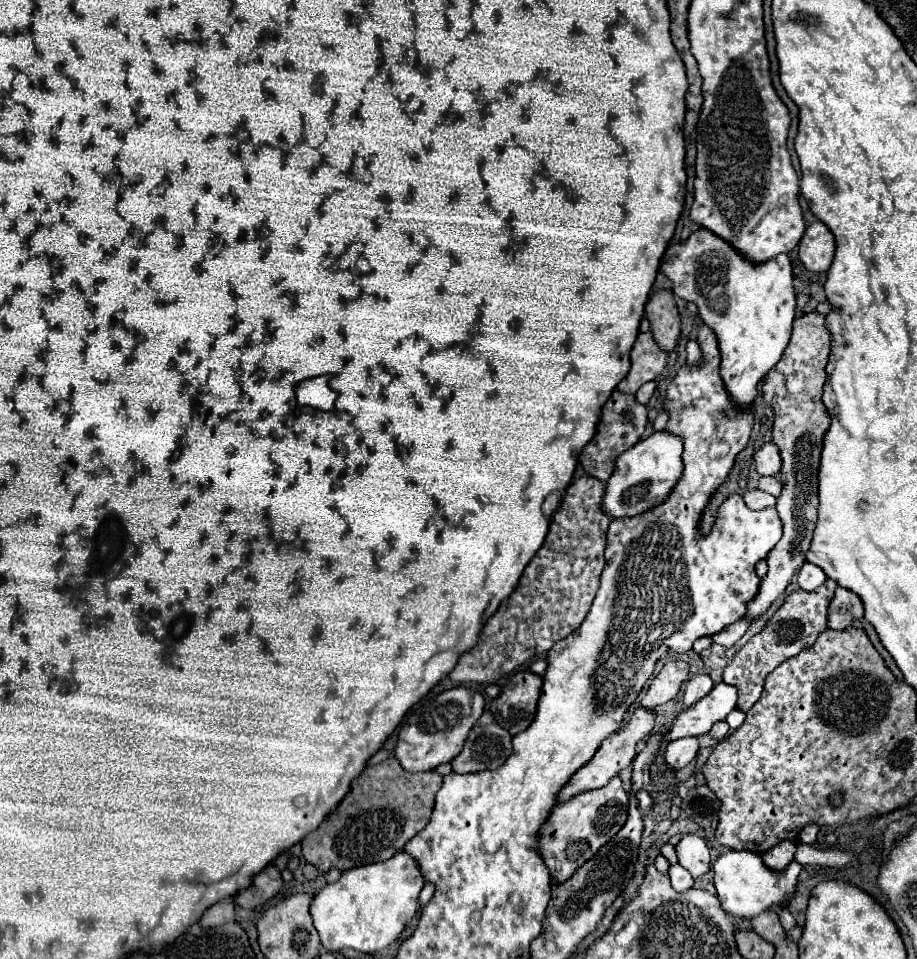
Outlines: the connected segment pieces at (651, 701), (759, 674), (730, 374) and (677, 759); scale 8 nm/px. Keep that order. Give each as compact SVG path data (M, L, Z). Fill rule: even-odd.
M670 660L652 680L646 696L642 698L642 706L656 708L672 700L686 678L688 678L688 664L684 660Z
M826 580L818 590L814 592L804 592L804 590L796 590L790 596L786 596L786 602L782 604L782 608L768 620L768 624L764 626L764 630L760 634L756 634L754 638L750 638L742 650L736 652L734 660L728 664L728 668L724 670L722 680L726 684L732 684L738 688L738 708L742 712L748 712L754 702L760 698L762 694L762 686L764 686L764 678L784 660L796 656L802 650L808 650L814 646L814 642L818 640L818 636L822 632L828 630L828 606L830 600L834 596L834 590L838 588L836 580Z
M698 228L686 242L668 246L660 270L674 282L674 294L694 302L704 324L716 334L722 354L720 374L732 400L740 406L752 404L758 382L780 360L792 334L796 292L788 254L754 264L714 232Z
M680 738L680 740L674 740L666 746L664 750L664 760L668 762L668 766L680 770L684 766L688 766L696 754L698 754L698 738Z

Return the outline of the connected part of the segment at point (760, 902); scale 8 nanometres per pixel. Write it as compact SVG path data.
M728 850L714 862L712 870L714 870L714 886L718 890L718 900L724 912L736 918L752 920L762 912L780 908L792 900L802 866L798 862L790 862L788 868L784 870L772 870L762 862L762 856L756 852Z

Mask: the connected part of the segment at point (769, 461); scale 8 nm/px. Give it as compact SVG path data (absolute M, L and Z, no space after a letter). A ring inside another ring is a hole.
M774 442L764 444L756 454L754 454L754 462L756 462L756 472L760 476L776 476L780 472L780 454Z

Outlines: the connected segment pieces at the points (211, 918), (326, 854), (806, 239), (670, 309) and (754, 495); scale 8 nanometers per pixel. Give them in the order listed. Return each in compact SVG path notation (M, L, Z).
M232 898L222 900L222 904L214 904L212 908L208 908L208 912L200 920L200 926L216 928L228 922L234 922L234 900Z
M388 758L378 766L366 768L362 776L352 782L352 790L328 820L302 840L306 862L328 872L332 868L350 870L390 860L410 838L428 826L434 810L434 796L440 788L442 776L436 770L404 772L396 758Z
M816 220L810 224L800 240L800 262L812 272L828 272L836 252L836 242L830 228Z
M658 290L646 304L646 316L652 324L652 334L664 350L672 350L680 336L680 312L672 290Z
M748 490L744 494L744 500L746 500L746 506L752 508L752 510L762 510L766 506L776 504L776 496L768 494L768 492L762 492L762 490Z

